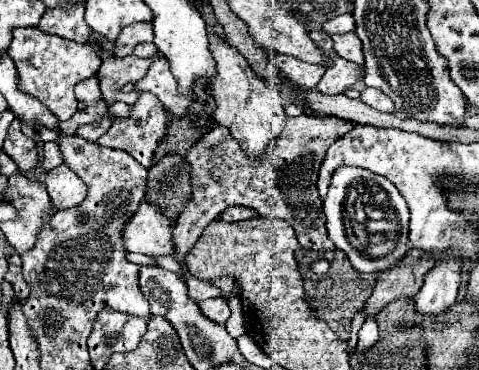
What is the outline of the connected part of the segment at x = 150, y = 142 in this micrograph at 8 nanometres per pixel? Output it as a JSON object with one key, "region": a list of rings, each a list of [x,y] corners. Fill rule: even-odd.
{"region":[[[139,91],[139,99],[135,105],[131,105],[131,115],[129,117],[117,117],[111,125],[111,129],[97,141],[103,147],[109,149],[123,149],[127,151],[131,157],[135,157],[135,161],[139,165],[143,165],[145,169],[149,169],[153,163],[153,155],[155,149],[159,147],[159,143],[163,141],[165,133],[169,127],[169,111],[165,109],[165,105],[161,101],[157,101],[157,97],[153,93],[145,93]]]}

